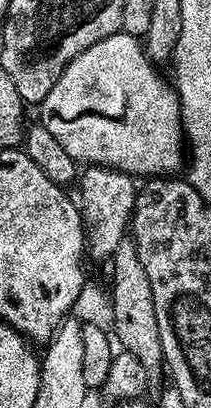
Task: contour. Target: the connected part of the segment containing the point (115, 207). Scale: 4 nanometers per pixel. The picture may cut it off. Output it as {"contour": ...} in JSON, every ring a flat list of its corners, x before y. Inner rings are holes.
{"contour":[[89,166,80,173,81,200,79,196,79,207,84,223,87,225,91,252,94,252,101,260,108,261,112,257,115,246,119,246,119,242,126,239,139,191,138,185,133,185,133,182,135,180,132,175,104,166]]}

